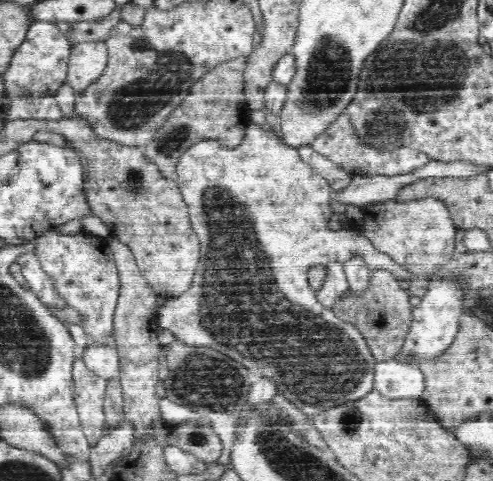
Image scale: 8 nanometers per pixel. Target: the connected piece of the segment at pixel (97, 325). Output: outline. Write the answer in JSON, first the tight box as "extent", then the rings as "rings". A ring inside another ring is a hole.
{"extent":[35,229,121,343],"rings":[[[48,229],[40,237],[35,237],[35,256],[42,271],[53,281],[55,294],[67,305],[83,316],[86,334],[96,343],[114,343],[114,316],[121,283],[119,271],[109,251],[106,239],[79,234],[60,234]]]}

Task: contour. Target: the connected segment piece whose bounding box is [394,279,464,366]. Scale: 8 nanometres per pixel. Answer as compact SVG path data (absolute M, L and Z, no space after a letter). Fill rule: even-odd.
M434 279L429 284L422 303L413 308L413 319L407 335L394 357L396 361L407 362L410 366L417 366L420 362L433 362L442 355L442 352L454 342L458 334L459 320L464 314L463 296L460 295L460 288L455 283L444 282L442 279Z

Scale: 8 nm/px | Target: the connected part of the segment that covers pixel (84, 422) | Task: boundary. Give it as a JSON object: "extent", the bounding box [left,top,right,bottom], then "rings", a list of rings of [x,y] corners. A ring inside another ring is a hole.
{"extent":[73,358,107,445],"rings":[[[80,358],[73,362],[74,403],[88,444],[94,445],[107,432],[104,396],[107,381],[91,372]]]}

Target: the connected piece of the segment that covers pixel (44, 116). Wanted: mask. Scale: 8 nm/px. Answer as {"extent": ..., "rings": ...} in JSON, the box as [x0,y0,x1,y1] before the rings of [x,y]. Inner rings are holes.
{"extent":[3,96,64,124],"rings":[[[42,96],[42,98],[24,98],[11,100],[10,108],[6,112],[3,124],[16,119],[36,119],[39,121],[64,120],[64,113],[55,96]]]}

